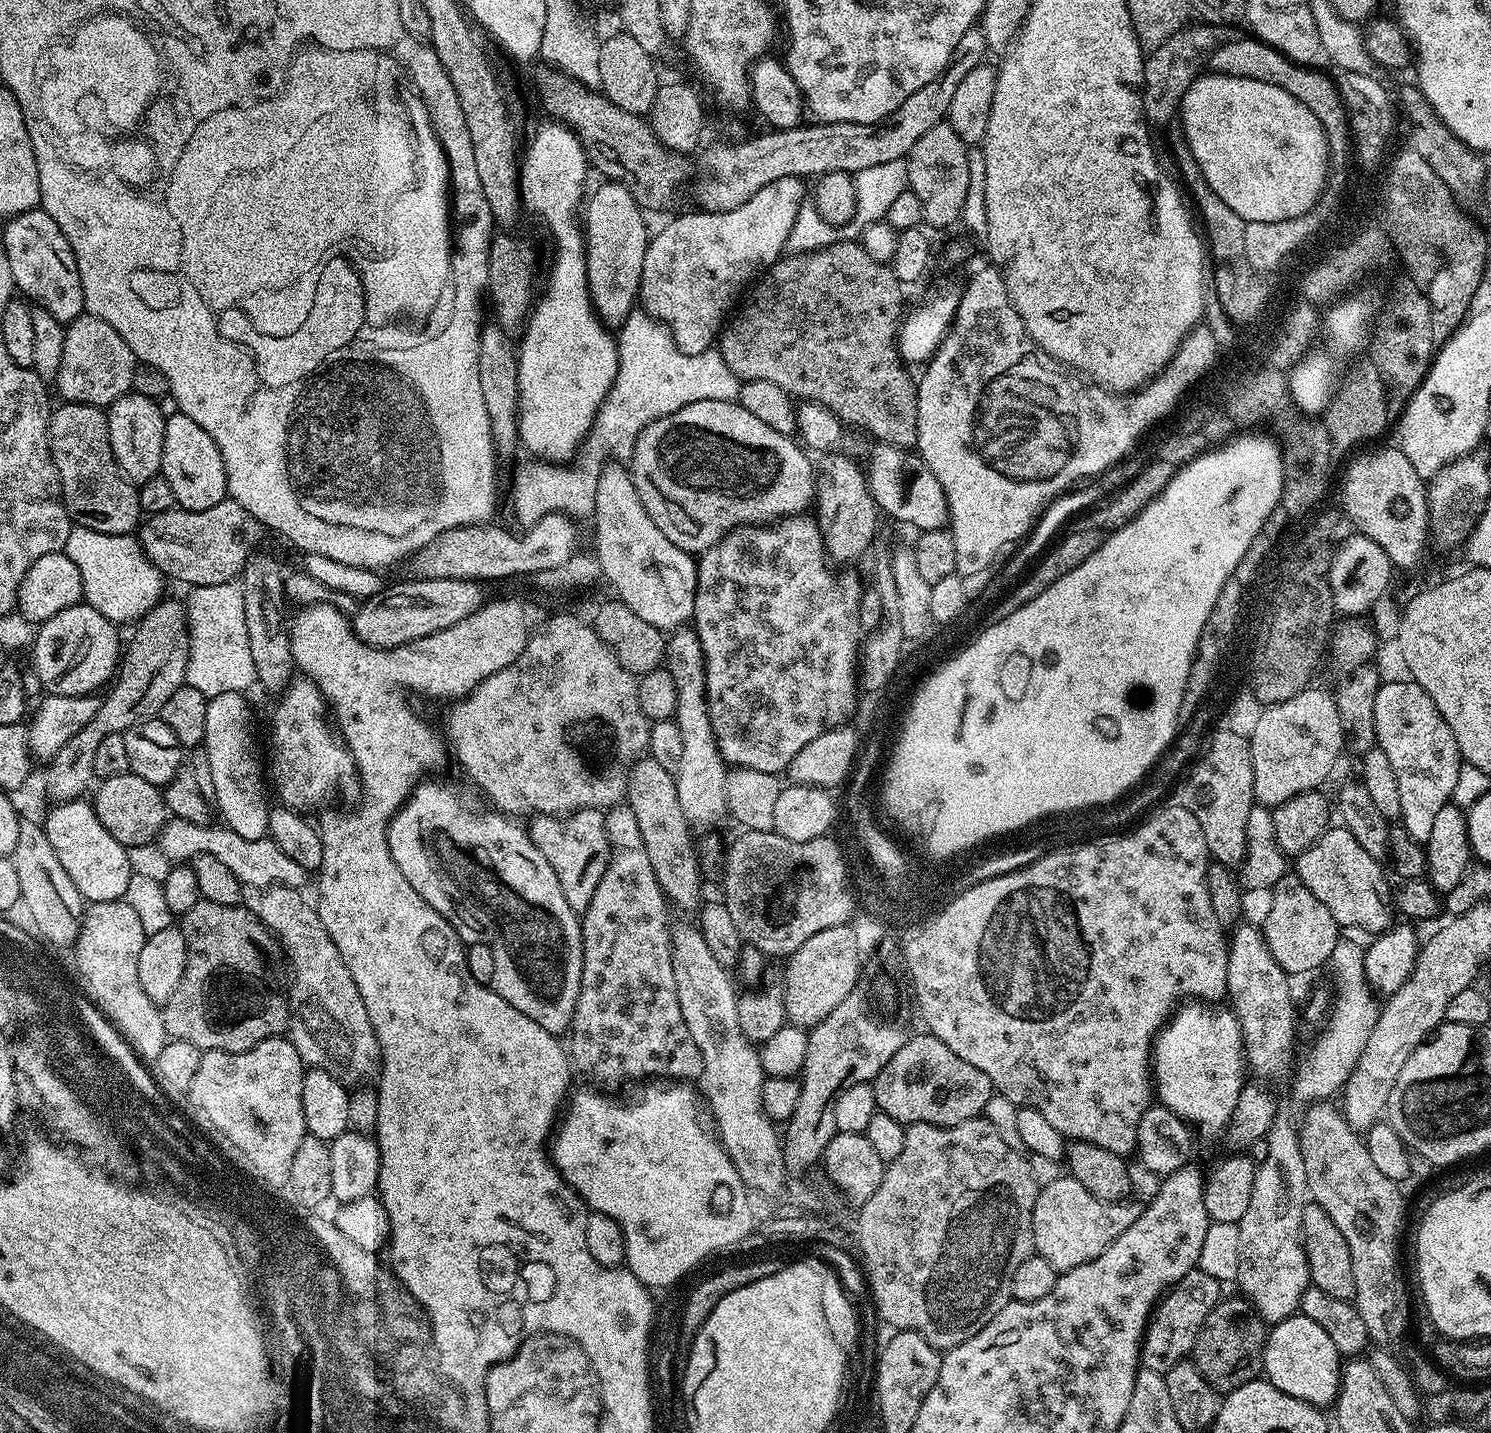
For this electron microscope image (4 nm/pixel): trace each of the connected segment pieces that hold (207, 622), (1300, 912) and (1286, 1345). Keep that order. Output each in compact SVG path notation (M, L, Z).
M239 581L230 583L214 583L212 586L194 586L185 608L188 616L188 637L190 638L190 658L187 660L187 678L185 683L200 690L208 699L224 694L224 692L245 693L253 684L256 674L252 653L249 647L249 637L244 616L244 596Z
M1285 874L1272 887L1268 900L1268 913L1264 916L1262 931L1270 954L1274 954L1274 962L1282 966L1289 974L1295 972L1312 972L1329 963L1334 946L1342 939L1342 929L1337 924L1334 914L1306 890L1306 886L1294 874Z
M1297 1314L1287 1316L1267 1329L1262 1372L1271 1384L1282 1390L1282 1394L1290 1394L1290 1398L1298 1398L1321 1410L1327 1409L1327 1404L1328 1407L1335 1405L1340 1392L1341 1371L1340 1351L1318 1322Z

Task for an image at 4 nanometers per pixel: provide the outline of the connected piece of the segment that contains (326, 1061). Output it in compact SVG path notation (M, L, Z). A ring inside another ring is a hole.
M273 884L271 888L259 893L260 901L254 905L254 911L260 921L272 931L272 935L280 944L287 967L290 969L290 987L287 989L288 1017L287 1039L298 1050L308 1068L321 1068L329 1072L335 1080L345 1086L360 1084L377 1075L382 1063L378 1038L374 1034L374 1026L370 1026L370 1014L366 1014L366 1002L362 1002L362 994L358 994L358 986L354 986L354 978L350 970L346 970L346 962L342 962L342 954L338 954L338 946L326 934L322 926L322 918L318 918L315 903L304 897L299 888L287 888L281 884Z

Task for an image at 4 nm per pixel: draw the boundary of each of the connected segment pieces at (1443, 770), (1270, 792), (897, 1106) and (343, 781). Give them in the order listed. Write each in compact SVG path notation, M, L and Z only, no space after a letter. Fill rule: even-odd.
M1411 679L1392 680L1381 683L1378 694L1374 698L1374 726L1376 727L1376 742L1384 751L1386 758L1390 758L1390 766L1394 766L1394 775L1398 777L1398 795L1402 798L1402 810L1399 823L1418 843L1427 845L1430 838L1430 829L1434 826L1434 817L1438 810L1452 800L1454 786L1457 785L1459 768L1462 757L1458 750L1458 742L1454 742L1454 734L1450 726L1442 718L1438 706Z
M1316 687L1303 688L1286 702L1267 705L1262 718L1258 718L1258 727L1250 737L1257 805L1274 809L1298 794L1317 791L1335 770L1340 751L1345 751L1335 695Z
M931 1034L923 1035L909 1035L902 1050L898 1050L898 1054L894 1054L894 1058L890 1058L890 1062L886 1062L886 1066L878 1070L875 1080L871 1081L877 1109L890 1114L890 1118L905 1126L933 1124L939 1128L956 1128L968 1120L977 1119L983 1113L980 1111L991 1102L992 1096L994 1097L990 1078L986 1078L982 1070L970 1066L970 1062L962 1062L962 1058L958 1058L958 1054L954 1054L954 1050L946 1046L946 1042Z
M293 679L279 693L280 701L272 712L272 776L276 779L276 796L281 805L295 808L301 814L311 813L311 808L320 808L331 796L339 792L348 792L358 784L356 763L345 746L344 741L333 721L330 719L330 705L318 690L313 680Z

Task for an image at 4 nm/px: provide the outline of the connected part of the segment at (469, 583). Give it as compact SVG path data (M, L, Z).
M415 579L404 580L401 584L389 583L359 605L351 617L352 628L358 639L372 648L397 648L454 626L454 622L474 614L474 610L486 602L485 585L475 580Z

